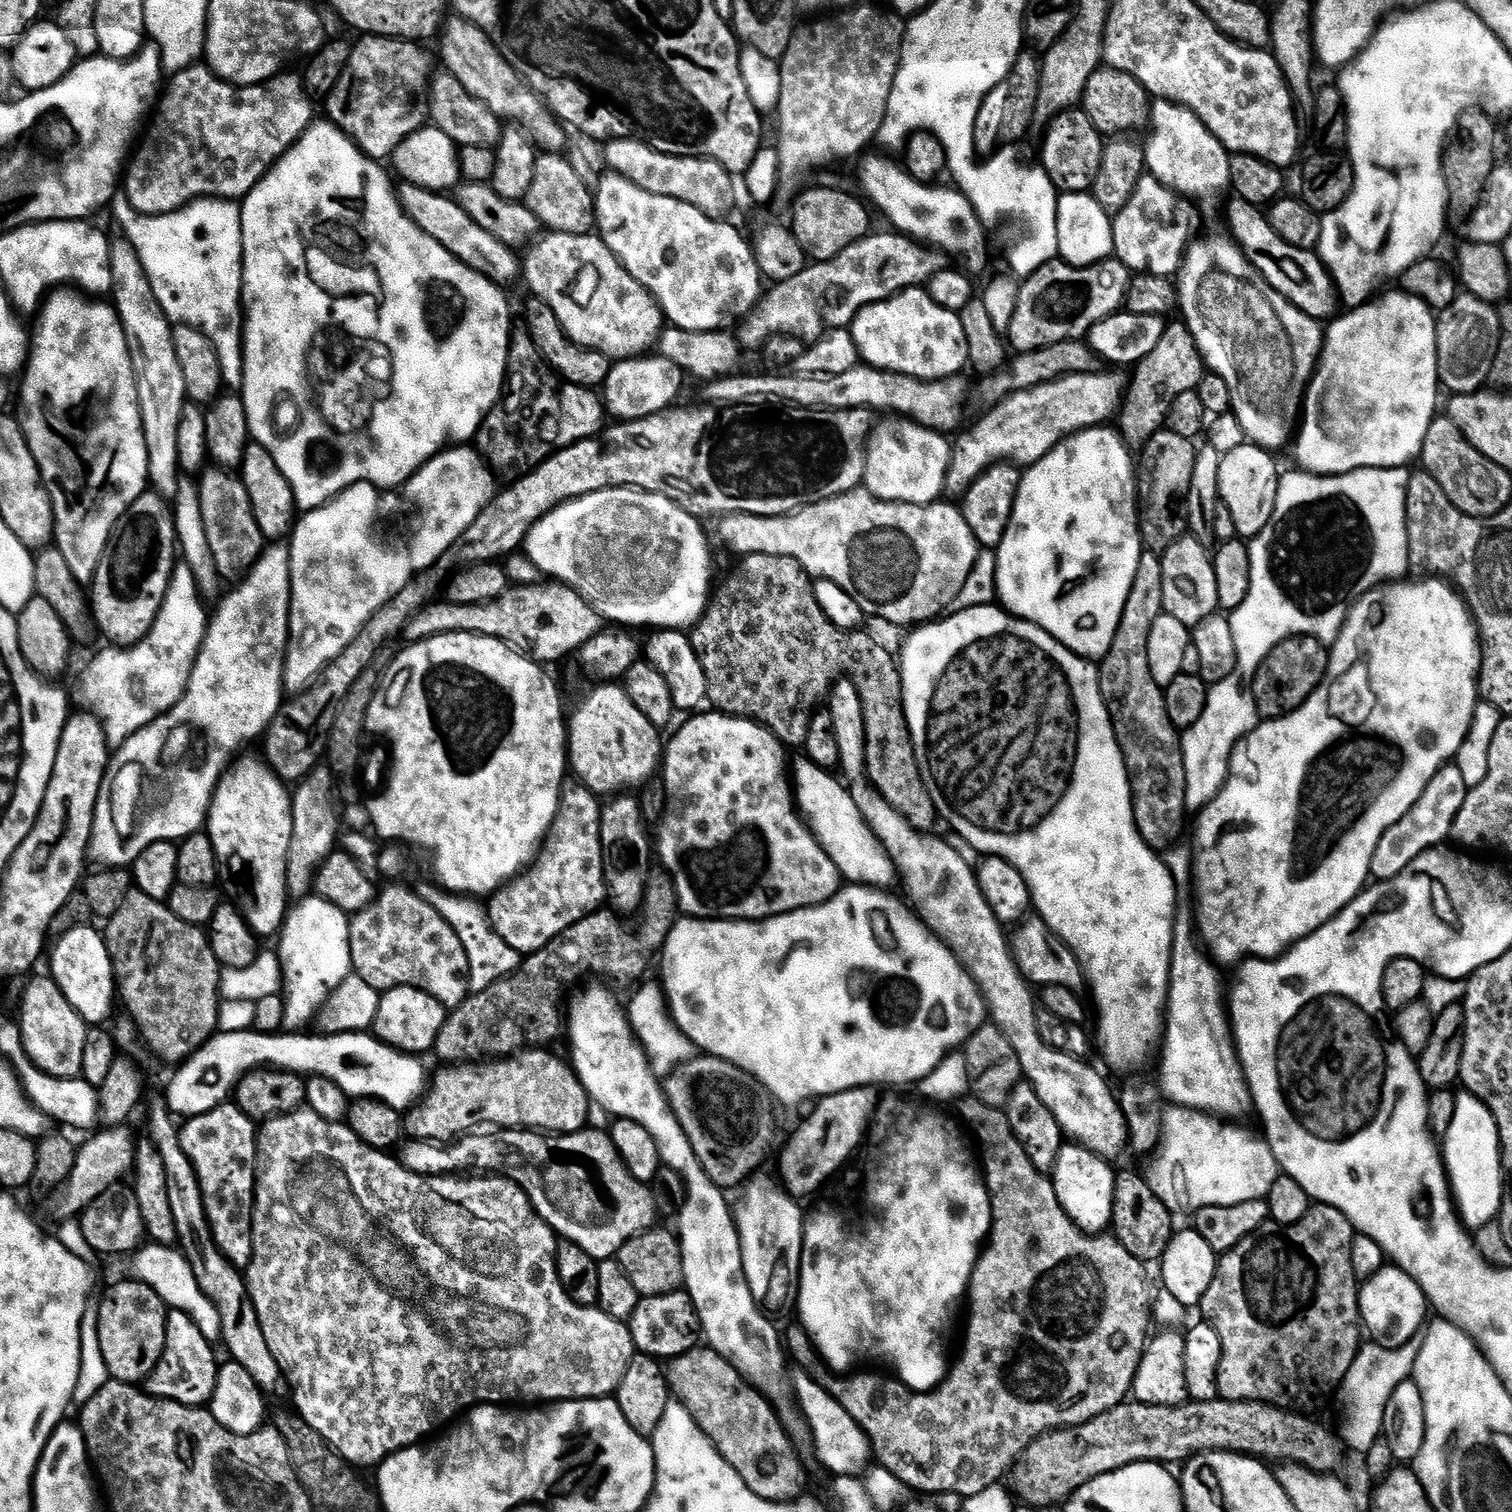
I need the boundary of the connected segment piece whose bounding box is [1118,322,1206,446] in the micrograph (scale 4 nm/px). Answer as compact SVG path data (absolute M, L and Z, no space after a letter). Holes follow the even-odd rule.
M1169 323L1164 329L1162 342L1146 354L1146 358L1135 365L1136 377L1131 377L1122 411L1119 413L1118 431L1129 445L1143 446L1149 438L1165 427L1172 400L1178 394L1197 391L1204 380L1206 365L1198 346L1184 323ZM1132 443L1132 444L1131 444Z

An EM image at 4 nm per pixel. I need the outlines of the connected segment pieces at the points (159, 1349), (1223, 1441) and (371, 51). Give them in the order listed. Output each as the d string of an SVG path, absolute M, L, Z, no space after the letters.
M124 1280L101 1298L100 1313L96 1316L96 1344L111 1379L137 1386L147 1381L168 1343L168 1317L164 1299L143 1280Z
M1189 1399L1178 1406L1154 1406L1153 1404L1138 1404L1135 1402L1125 1402L1114 1406L1109 1412L1103 1412L1098 1418L1094 1418L1089 1424L1077 1426L1071 1430L1057 1430L1047 1433L1037 1438L1037 1440L1026 1451L1021 1454L1020 1459L1014 1465L1014 1471L1011 1473L1011 1487L1014 1489L1017 1497L1022 1498L1025 1505L1031 1505L1033 1509L1048 1508L1051 1504L1057 1506L1063 1505L1068 1497L1072 1496L1086 1482L1093 1480L1095 1476L1101 1476L1107 1472L1113 1472L1119 1468L1124 1468L1127 1464L1143 1464L1145 1462L1159 1462L1165 1466L1179 1465L1181 1462L1187 1462L1192 1459L1194 1454L1201 1452L1239 1452L1241 1456L1251 1456L1254 1452L1254 1404L1250 1400L1193 1400Z
M395 36L359 37L360 41L351 45L348 61L332 88L322 108L328 111L327 119L344 131L371 160L384 162L391 157L393 150L410 134L425 127L428 115L428 90L434 79L432 60L423 52L421 45L414 40L397 40Z

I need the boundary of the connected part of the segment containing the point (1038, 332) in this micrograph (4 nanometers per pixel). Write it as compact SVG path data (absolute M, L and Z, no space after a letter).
M1115 258L1103 260L1087 268L1075 268L1063 262L1049 262L1042 265L1033 276L1027 277L1019 285L1016 309L1006 335L1007 343L1011 347L1013 344L1017 353L1022 353L1038 350L1042 346L1054 346L1063 340L1078 340L1087 337L1088 331L1095 324L1102 322L1107 316L1116 315L1125 307L1129 279L1130 273L1127 266Z

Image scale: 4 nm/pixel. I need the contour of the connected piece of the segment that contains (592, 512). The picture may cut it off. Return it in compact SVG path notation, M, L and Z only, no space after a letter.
M607 488L594 494L586 494L577 500L567 500L550 514L546 514L538 523L540 528L540 571L553 581L570 585L590 607L605 621L613 620L613 625L645 624L652 630L688 630L704 617L708 602L714 592L712 584L712 548L704 537L704 528L697 517L682 510L670 498L657 492L641 492L635 488Z

